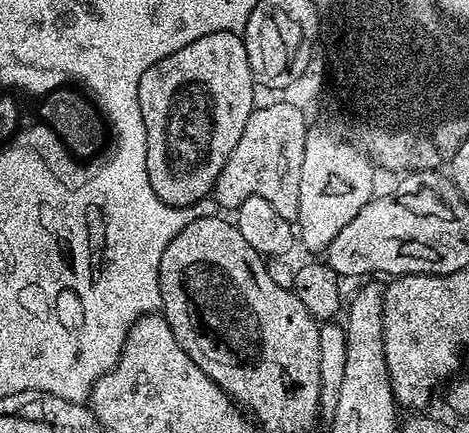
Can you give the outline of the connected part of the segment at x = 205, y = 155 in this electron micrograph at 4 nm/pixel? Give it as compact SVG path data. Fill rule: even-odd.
M237 32L204 34L204 38L196 38L196 42L144 70L140 78L140 114L144 114L144 130L148 130L148 178L164 203L172 208L194 206L213 193L224 162L236 150L236 142L240 142L240 134L244 134L244 126L248 126L248 118L255 110L254 88L248 50ZM181 160L186 160L190 168L202 168L202 172L178 172Z

